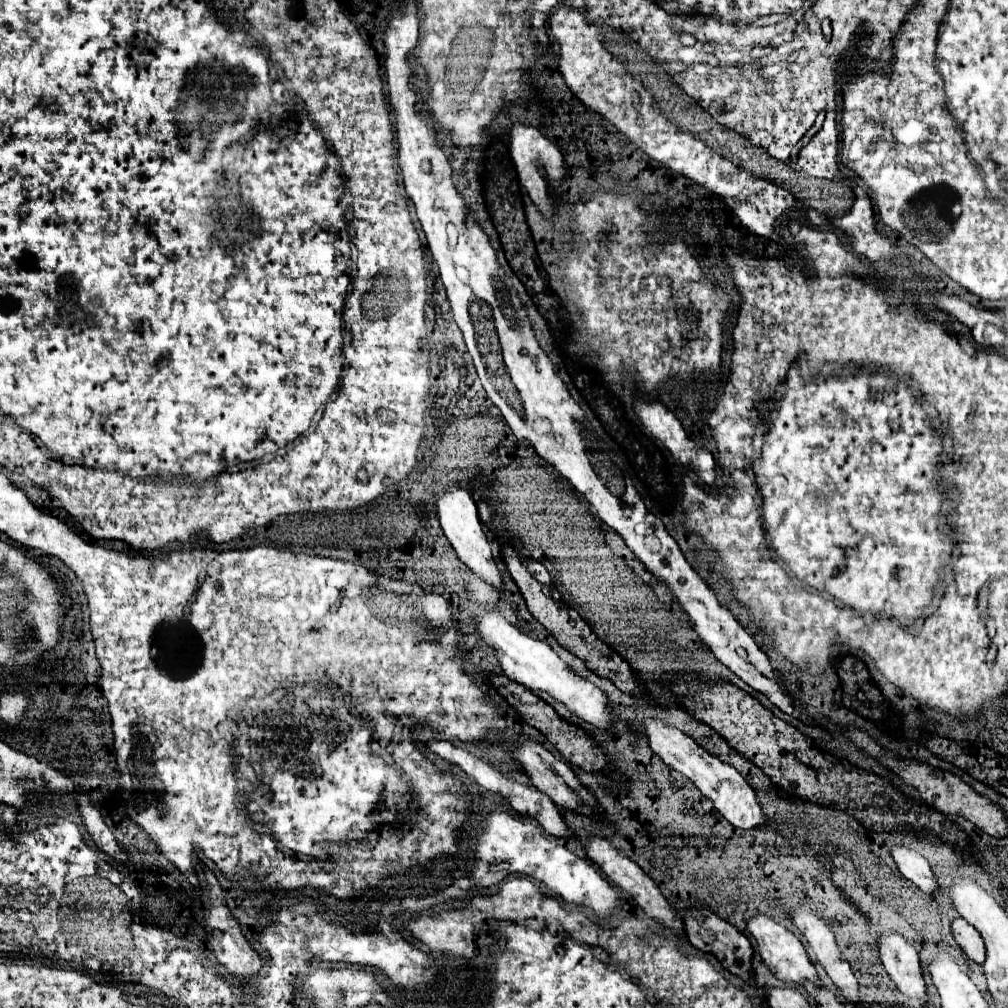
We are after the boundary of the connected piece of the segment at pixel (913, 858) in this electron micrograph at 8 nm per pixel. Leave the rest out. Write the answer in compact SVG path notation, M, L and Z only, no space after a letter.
M890 846L890 856L894 858L898 870L910 880L914 882L922 892L934 892L938 890L938 882L926 862L924 856L920 856L914 848L910 846Z

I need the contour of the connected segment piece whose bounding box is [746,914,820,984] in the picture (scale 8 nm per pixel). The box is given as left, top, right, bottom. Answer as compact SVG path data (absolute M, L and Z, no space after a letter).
M756 914L754 918L748 920L748 930L750 934L756 938L758 942L758 950L760 950L760 956L762 960L766 962L766 966L774 972L776 978L784 980L786 984L802 984L804 980L812 980L814 984L820 984L818 976L816 976L816 970L812 966L812 962L808 960L808 952L804 950L802 942L798 940L798 936L794 936L792 932L788 932L782 924L774 922L772 918L764 916L764 914Z

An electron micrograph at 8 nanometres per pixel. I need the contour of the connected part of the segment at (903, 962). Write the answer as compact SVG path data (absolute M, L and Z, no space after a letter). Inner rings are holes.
M884 930L878 936L878 952L884 970L894 980L896 988L904 992L912 1004L926 1002L926 986L918 960L918 950L902 934Z

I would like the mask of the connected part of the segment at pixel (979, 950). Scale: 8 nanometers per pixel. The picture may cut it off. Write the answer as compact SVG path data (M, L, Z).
M954 918L952 920L952 934L954 934L954 940L956 944L966 952L966 956L978 964L984 962L984 940L982 936L978 934L978 930L974 926L970 926L964 918Z

